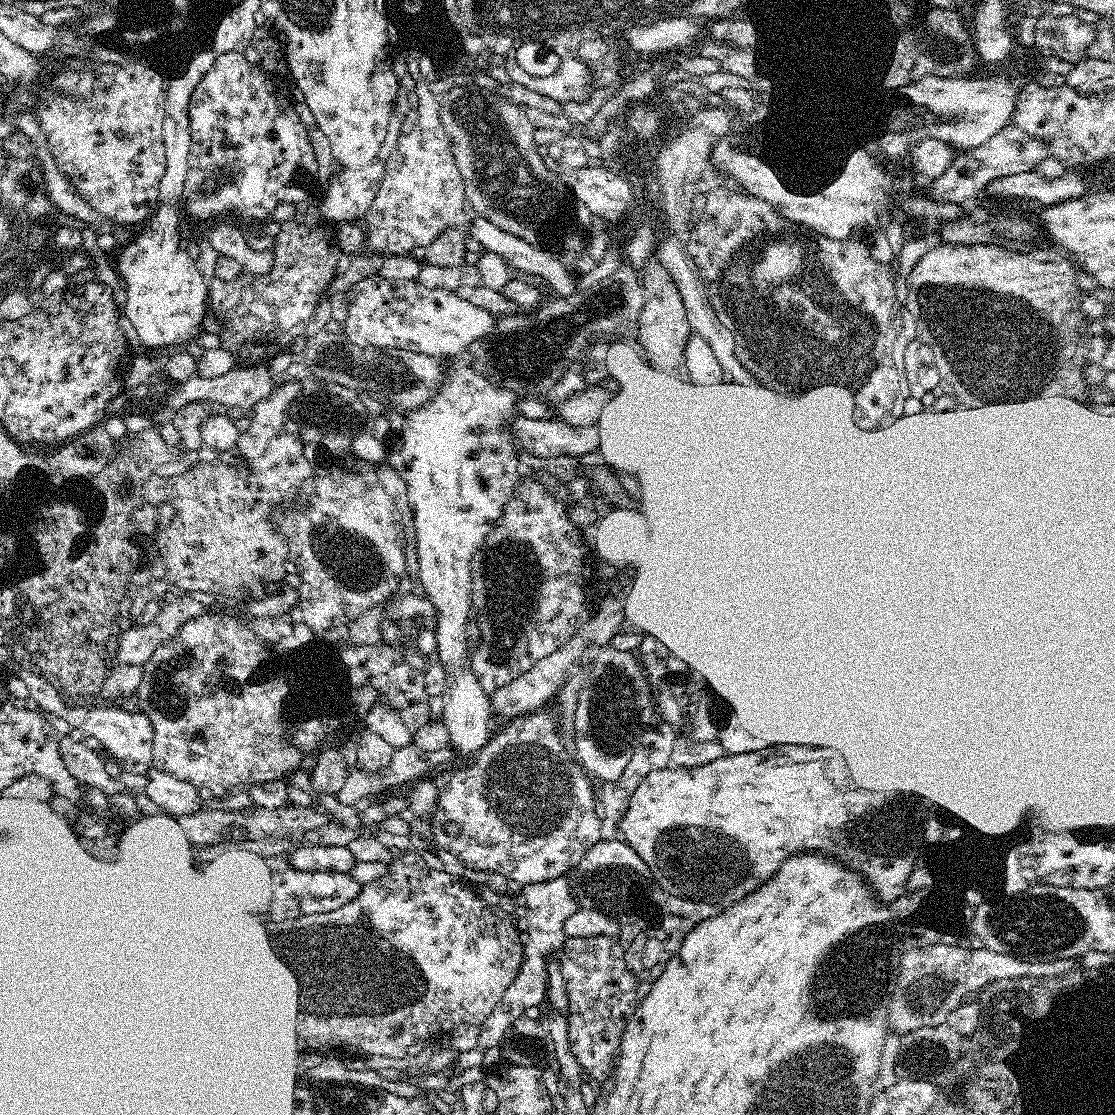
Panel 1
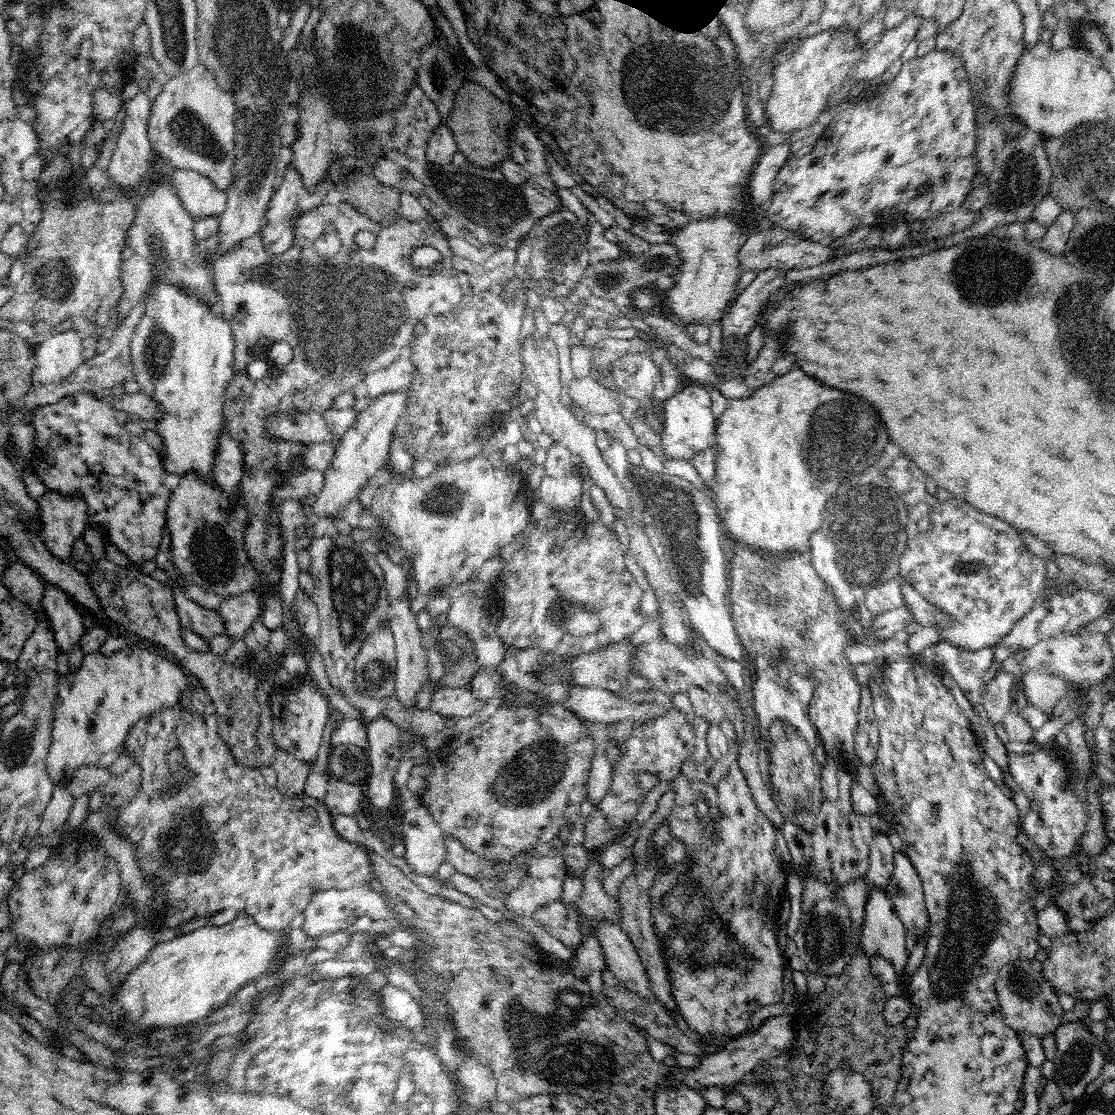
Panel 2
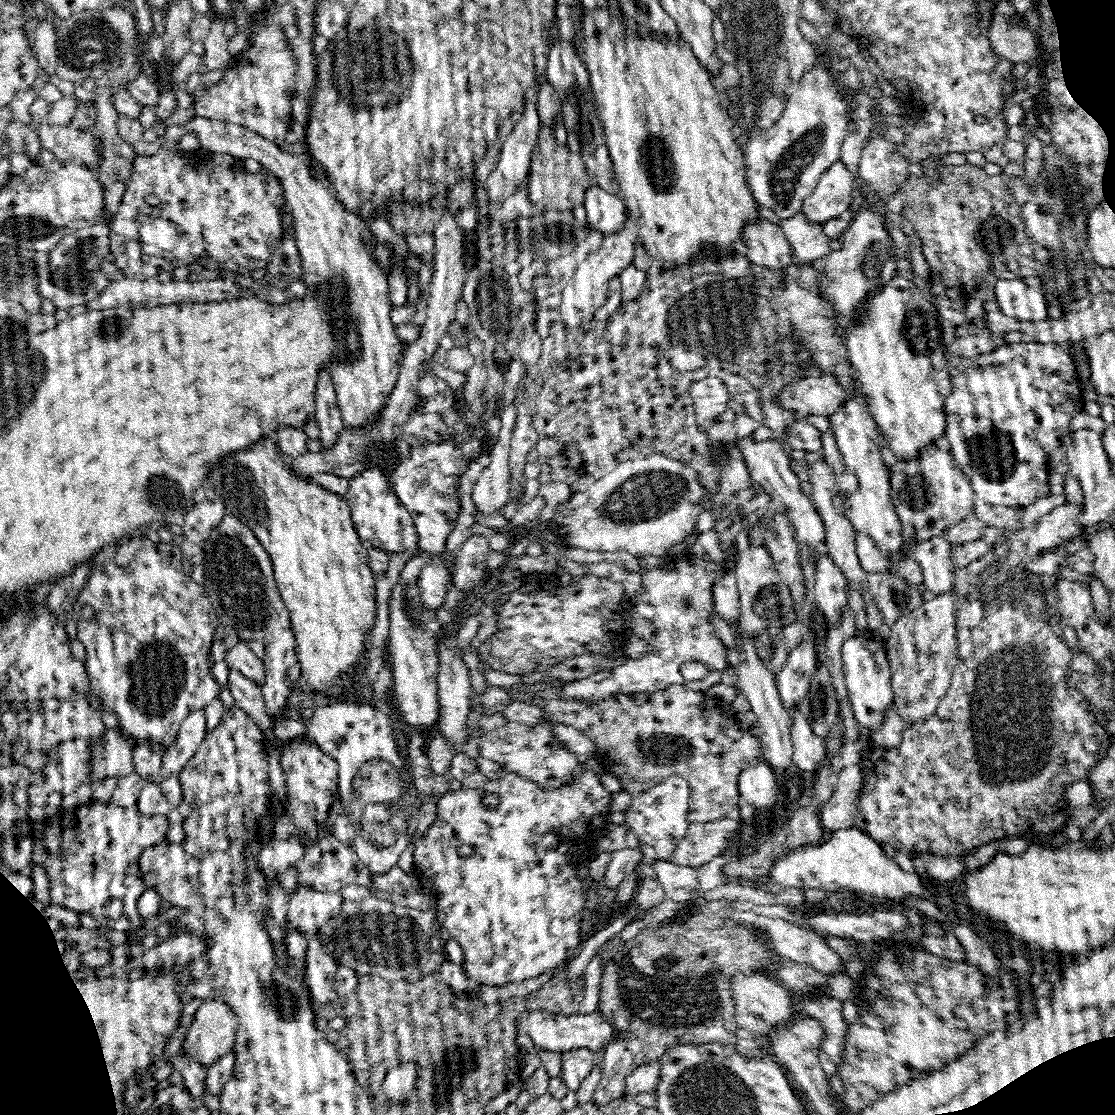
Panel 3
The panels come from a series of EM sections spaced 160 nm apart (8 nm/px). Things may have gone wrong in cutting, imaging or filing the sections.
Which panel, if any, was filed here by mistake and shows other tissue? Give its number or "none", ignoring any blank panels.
none

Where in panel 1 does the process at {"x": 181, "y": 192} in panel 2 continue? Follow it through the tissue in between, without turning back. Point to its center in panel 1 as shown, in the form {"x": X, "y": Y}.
{"x": 932, "y": 158}

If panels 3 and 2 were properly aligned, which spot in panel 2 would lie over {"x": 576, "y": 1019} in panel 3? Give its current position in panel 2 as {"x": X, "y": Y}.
{"x": 667, "y": 1086}

